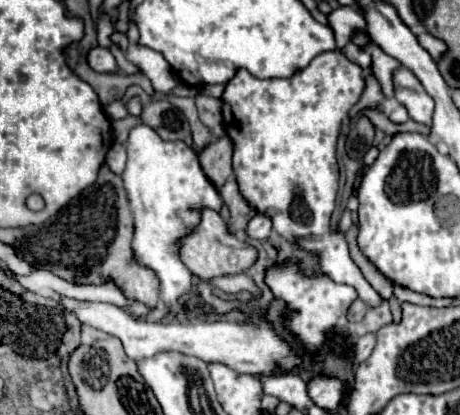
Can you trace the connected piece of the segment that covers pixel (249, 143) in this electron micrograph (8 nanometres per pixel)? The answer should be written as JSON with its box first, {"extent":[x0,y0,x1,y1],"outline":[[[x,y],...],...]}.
{"extent":[221,50,381,306],"outline":[[[339,50],[323,52],[309,66],[297,70],[289,78],[271,78],[263,82],[251,82],[251,74],[245,68],[239,68],[235,76],[225,84],[221,102],[223,102],[223,126],[227,136],[233,142],[233,176],[237,180],[241,196],[257,210],[257,214],[267,216],[273,222],[273,230],[283,238],[297,242],[309,252],[319,252],[321,270],[335,282],[349,284],[357,290],[359,298],[375,306],[381,296],[365,280],[363,272],[349,256],[345,234],[329,232],[329,218],[335,208],[339,166],[335,158],[335,146],[341,132],[343,120],[349,116],[349,110],[359,102],[365,92],[363,68],[347,60]]]}

